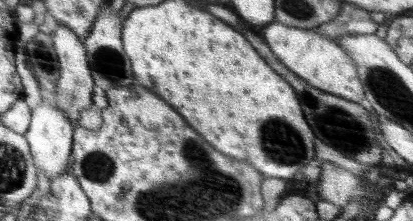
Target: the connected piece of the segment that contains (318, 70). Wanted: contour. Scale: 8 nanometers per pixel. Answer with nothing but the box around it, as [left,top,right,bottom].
[263,21,364,104]

